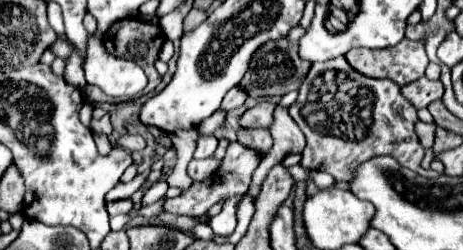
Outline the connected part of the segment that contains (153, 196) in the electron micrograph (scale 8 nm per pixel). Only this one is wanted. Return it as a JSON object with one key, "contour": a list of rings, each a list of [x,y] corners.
{"contour":[[[158,181],[150,186],[142,199],[142,206],[151,205],[166,195],[168,185],[166,181]]]}

